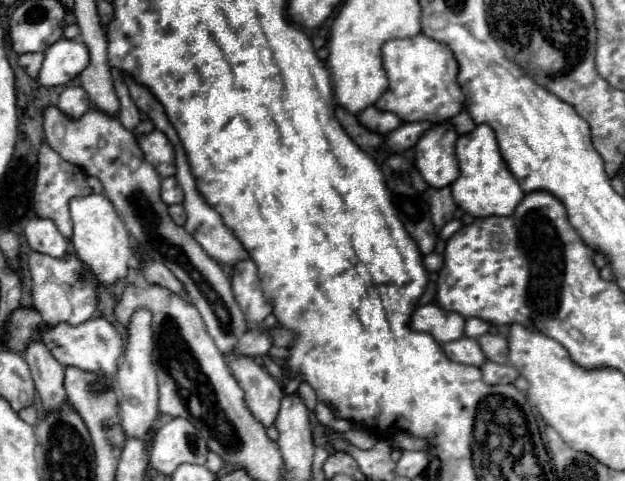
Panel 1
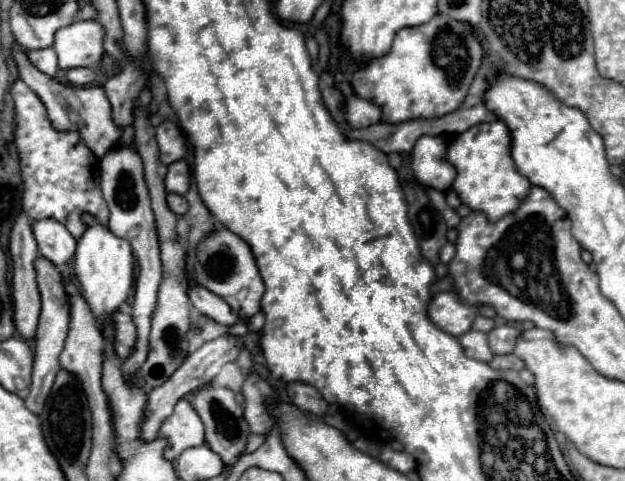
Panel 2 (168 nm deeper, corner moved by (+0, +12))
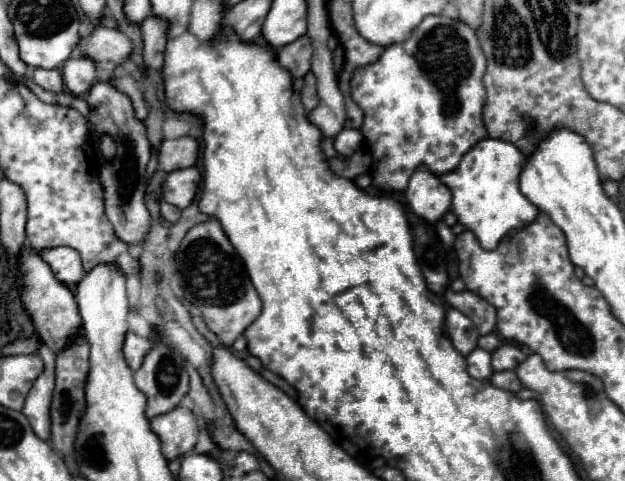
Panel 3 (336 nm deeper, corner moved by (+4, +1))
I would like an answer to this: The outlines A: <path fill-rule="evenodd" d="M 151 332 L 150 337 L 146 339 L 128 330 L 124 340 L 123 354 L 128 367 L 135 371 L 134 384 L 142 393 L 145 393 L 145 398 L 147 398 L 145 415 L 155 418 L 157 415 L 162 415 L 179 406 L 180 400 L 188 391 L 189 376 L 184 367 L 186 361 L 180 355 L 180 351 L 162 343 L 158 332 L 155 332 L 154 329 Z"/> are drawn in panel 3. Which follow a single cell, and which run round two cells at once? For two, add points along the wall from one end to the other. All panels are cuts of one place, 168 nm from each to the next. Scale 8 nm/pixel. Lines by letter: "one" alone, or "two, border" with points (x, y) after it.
A: two, border (148, 338), (151, 346), (136, 371)

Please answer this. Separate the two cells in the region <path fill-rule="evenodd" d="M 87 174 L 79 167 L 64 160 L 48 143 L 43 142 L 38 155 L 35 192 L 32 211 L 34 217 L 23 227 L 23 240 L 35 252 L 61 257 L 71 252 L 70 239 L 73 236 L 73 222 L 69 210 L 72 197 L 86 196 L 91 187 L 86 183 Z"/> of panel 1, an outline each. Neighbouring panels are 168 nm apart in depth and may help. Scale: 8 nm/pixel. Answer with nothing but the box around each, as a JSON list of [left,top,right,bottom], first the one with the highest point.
[[32,142,91,237],[23,216,71,257]]

